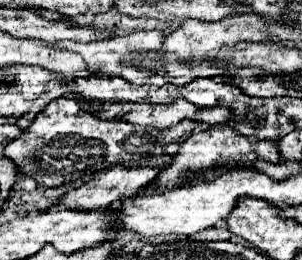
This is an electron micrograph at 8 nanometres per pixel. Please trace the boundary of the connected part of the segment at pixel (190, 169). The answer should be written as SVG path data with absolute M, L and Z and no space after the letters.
M214 125L214 127L208 127L206 131L200 131L200 133L192 133L186 143L180 147L180 153L174 157L172 165L166 167L156 183L152 187L148 187L144 191L144 195L154 195L154 193L162 193L162 191L170 191L170 189L176 189L182 185L184 177L188 173L198 173L198 171L204 171L204 169L210 169L218 163L228 163L228 161L236 161L236 163L252 163L254 159L266 159L270 163L280 163L282 157L280 157L280 149L274 141L254 141L254 139L248 139L248 137L242 137L238 135L238 131L234 131L230 125Z

